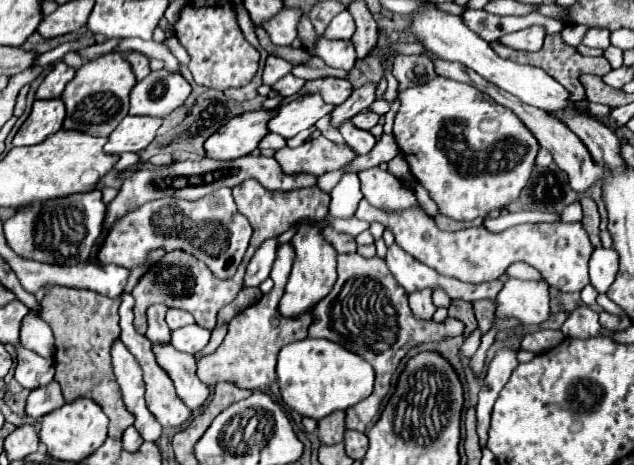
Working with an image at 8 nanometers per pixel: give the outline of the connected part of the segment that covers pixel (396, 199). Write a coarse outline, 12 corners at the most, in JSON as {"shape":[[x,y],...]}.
{"shape":[[380,168],[358,174],[364,198],[384,210],[418,206],[398,178]]}

